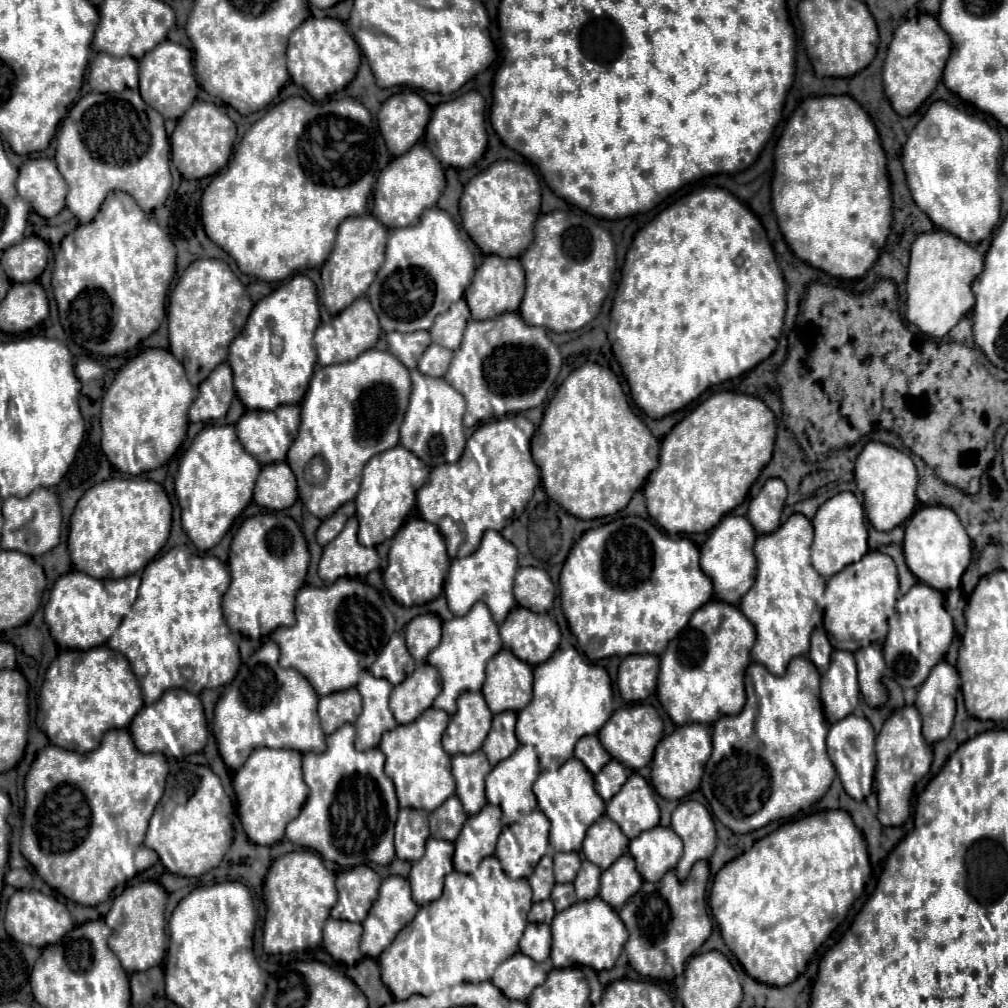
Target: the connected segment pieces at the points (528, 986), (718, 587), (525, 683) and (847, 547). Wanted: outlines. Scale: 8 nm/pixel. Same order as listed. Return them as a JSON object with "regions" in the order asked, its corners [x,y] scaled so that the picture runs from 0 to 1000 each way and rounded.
{"regions":[[[[513,944],[489,966],[489,976],[507,992],[523,992],[525,986],[541,974],[541,966],[545,964],[545,954],[529,954],[525,948]]],[[[721,510],[703,530],[701,538],[695,542],[695,565],[705,573],[709,583],[709,593],[715,597],[723,597],[733,601],[735,593],[743,587],[749,577],[751,558],[747,550],[747,538],[751,536],[751,528],[739,512]]],[[[497,645],[483,659],[483,675],[477,688],[481,690],[481,696],[489,708],[497,708],[497,704],[515,706],[525,698],[525,692],[529,692],[529,663],[511,653],[505,645]]],[[[834,488],[820,498],[816,498],[805,516],[809,524],[809,534],[805,542],[805,560],[816,571],[824,573],[826,569],[834,567],[838,562],[852,558],[860,548],[860,522],[858,522],[858,508],[854,498],[844,488]]]]}

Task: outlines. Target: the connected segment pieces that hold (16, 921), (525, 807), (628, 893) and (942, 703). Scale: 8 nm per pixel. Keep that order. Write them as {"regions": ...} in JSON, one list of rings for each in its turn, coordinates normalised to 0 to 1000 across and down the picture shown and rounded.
{"regions":[[[[17,883],[9,895],[7,895],[7,907],[5,907],[5,923],[11,931],[17,931],[21,937],[43,940],[47,937],[59,935],[68,923],[72,923],[72,911],[64,897],[55,893],[53,889],[47,889],[37,883]]],[[[515,740],[511,744],[511,748],[507,748],[503,754],[495,756],[487,766],[485,770],[481,772],[481,786],[483,786],[483,794],[485,798],[491,798],[491,800],[497,800],[499,804],[499,817],[509,817],[513,815],[515,812],[519,812],[521,808],[529,806],[533,802],[533,792],[529,788],[529,776],[533,774],[537,762],[535,762],[535,754],[533,754],[533,748],[527,740]]],[[[618,847],[612,855],[608,855],[608,859],[604,859],[596,867],[594,889],[600,895],[604,895],[604,899],[608,899],[608,903],[614,905],[616,899],[620,899],[620,895],[624,891],[628,891],[628,887],[632,887],[636,877],[638,877],[638,871],[630,863],[628,849]]],[[[934,655],[922,669],[922,673],[912,681],[908,700],[916,714],[916,730],[922,738],[939,732],[945,710],[947,710],[947,690],[951,685],[951,669],[947,661]]]]}

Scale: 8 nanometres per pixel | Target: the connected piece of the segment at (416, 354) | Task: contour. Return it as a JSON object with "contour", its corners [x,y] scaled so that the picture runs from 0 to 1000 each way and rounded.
{"contour":[[[422,327],[406,329],[406,331],[386,329],[386,331],[382,331],[382,335],[386,341],[386,349],[390,353],[394,353],[400,361],[404,361],[406,367],[410,367],[414,363],[418,351],[428,341],[428,333]]]}

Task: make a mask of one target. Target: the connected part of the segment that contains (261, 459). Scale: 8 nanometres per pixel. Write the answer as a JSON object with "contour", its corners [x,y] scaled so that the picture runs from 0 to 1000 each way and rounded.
{"contour":[[[277,403],[271,409],[261,409],[261,407],[249,407],[239,413],[235,419],[235,433],[243,446],[255,454],[257,460],[267,460],[267,458],[283,458],[285,446],[291,440],[291,435],[295,433],[295,423],[297,423],[297,403]]]}

